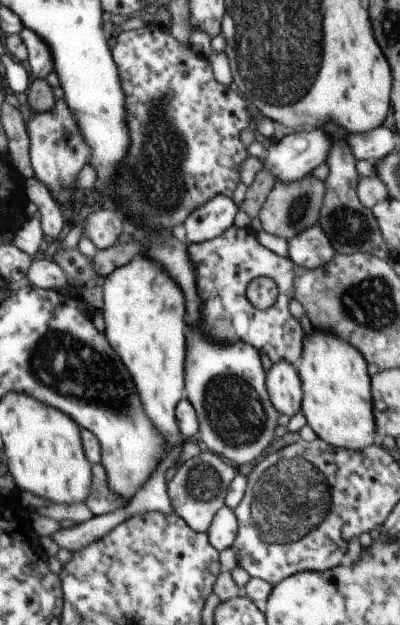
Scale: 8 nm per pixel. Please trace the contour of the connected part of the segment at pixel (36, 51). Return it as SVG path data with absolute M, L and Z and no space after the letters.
M23 29L19 32L19 37L23 40L27 51L29 66L31 66L31 74L29 76L37 76L37 78L43 78L43 76L49 76L55 68L53 64L53 54L47 46L47 42L29 29Z

